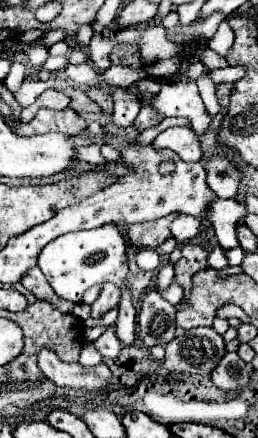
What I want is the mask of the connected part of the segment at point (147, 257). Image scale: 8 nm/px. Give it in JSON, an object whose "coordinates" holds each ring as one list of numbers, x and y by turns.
{"coordinates":[[139,249,135,255,135,261,137,261,139,269,143,269,143,271,155,271,161,265,161,257,155,249,153,251,151,249]]}

